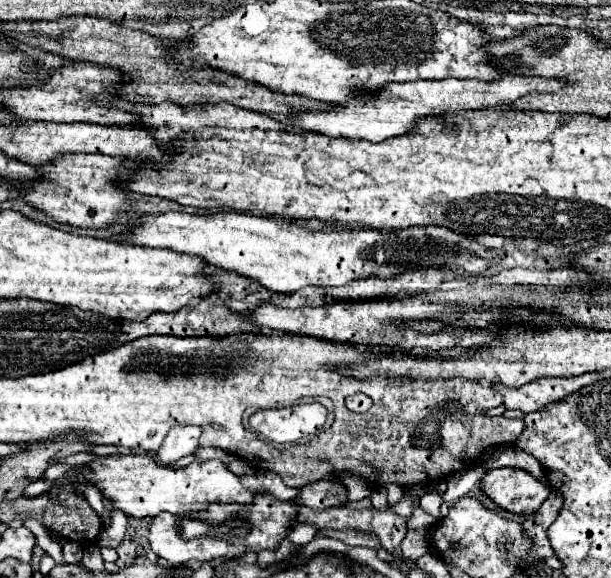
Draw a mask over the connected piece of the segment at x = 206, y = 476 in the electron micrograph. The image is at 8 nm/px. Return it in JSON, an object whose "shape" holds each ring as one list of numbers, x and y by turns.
{"shape":[[115,455,89,463,91,473,77,473,79,481,91,481,101,493,113,501,115,509,131,517,155,517,161,511,173,515,187,515,205,511,211,503,239,503,251,507,255,503,255,491,245,489,241,479,231,473,221,461,189,463,187,467,167,467,155,463,149,455]]}

